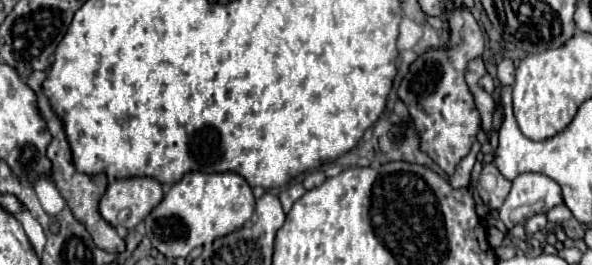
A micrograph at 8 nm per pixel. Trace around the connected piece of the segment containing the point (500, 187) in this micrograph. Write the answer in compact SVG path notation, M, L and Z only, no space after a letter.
M489 163L483 167L477 181L477 193L491 211L497 211L503 205L509 189L511 189L511 181L507 181L495 165Z

